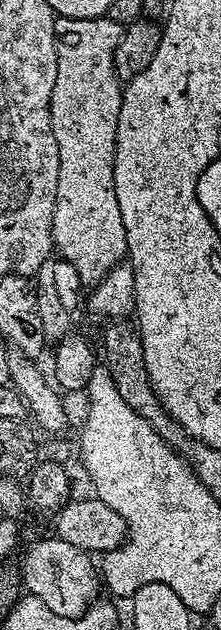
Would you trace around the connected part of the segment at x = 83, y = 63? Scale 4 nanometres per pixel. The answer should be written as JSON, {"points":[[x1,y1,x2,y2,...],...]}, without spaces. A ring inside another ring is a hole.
{"points":[[110,18,98,20,55,21,57,42,57,82,51,95,51,125,59,147,57,202,53,210,54,251,77,270,84,285,94,286,109,270,124,263,127,256,125,226,121,222,121,206,117,206,117,190,113,182,117,118,121,110,123,88,115,74,115,51,124,25]]}

